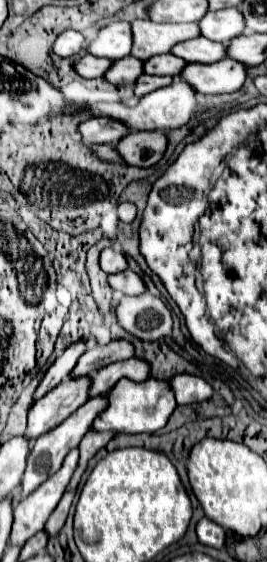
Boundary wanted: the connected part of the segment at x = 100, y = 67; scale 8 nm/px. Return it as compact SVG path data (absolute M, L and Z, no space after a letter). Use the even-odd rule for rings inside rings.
M86 53L84 57L80 57L74 65L74 69L78 71L78 75L86 77L86 79L92 79L92 77L102 77L112 65L112 59L100 59L96 55L90 55Z

